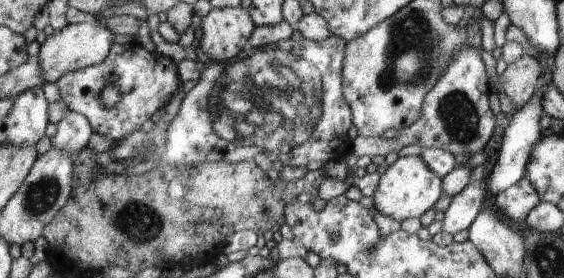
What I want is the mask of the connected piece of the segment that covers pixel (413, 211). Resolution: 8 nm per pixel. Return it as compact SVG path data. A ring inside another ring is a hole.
M405 156L399 158L389 166L381 176L375 199L375 209L399 222L409 217L423 217L435 203L441 199L444 191L444 178L437 175L425 160L419 156Z

